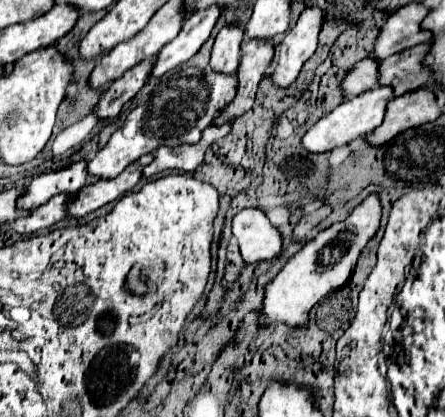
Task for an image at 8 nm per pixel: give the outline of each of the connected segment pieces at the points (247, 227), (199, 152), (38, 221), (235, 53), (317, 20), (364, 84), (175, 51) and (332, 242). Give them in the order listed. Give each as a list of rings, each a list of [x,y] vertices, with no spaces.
[[[255,207],[243,209],[233,217],[233,235],[239,241],[245,263],[273,261],[283,251],[283,237],[269,217]]]
[[[225,123],[221,127],[215,127],[215,125],[209,125],[205,131],[203,131],[203,137],[199,143],[195,145],[181,145],[181,147],[159,147],[153,155],[153,163],[149,163],[145,169],[143,169],[143,177],[149,179],[153,177],[155,173],[161,173],[161,171],[167,171],[167,169],[179,169],[179,171],[193,171],[195,167],[199,167],[205,159],[205,151],[221,137],[225,137],[229,133],[231,125]]]
[[[55,195],[53,199],[49,199],[49,203],[37,207],[31,211],[31,215],[21,217],[13,223],[13,231],[21,233],[21,235],[31,235],[39,229],[47,229],[53,223],[61,221],[63,217],[67,217],[65,213],[65,201],[69,199],[69,195]]]
[[[237,25],[223,27],[219,35],[215,37],[213,51],[211,51],[211,61],[209,67],[213,71],[223,71],[223,73],[235,73],[239,65],[239,45],[243,39],[243,29]]]
[[[307,7],[297,23],[287,31],[283,41],[275,47],[277,65],[269,75],[273,85],[287,89],[299,75],[303,63],[317,49],[317,35],[323,23],[323,11],[319,7]]]
[[[367,57],[363,61],[359,61],[345,77],[343,81],[343,95],[345,99],[357,97],[359,93],[371,89],[373,85],[377,85],[377,69],[379,63],[373,57]]]
[[[209,7],[205,11],[195,11],[187,17],[187,21],[183,23],[181,33],[161,49],[161,53],[157,55],[153,69],[151,69],[151,79],[159,79],[163,77],[167,71],[175,69],[177,65],[189,61],[199,47],[209,39],[211,29],[219,17],[219,9],[217,7]]]
[[[371,193],[361,205],[353,209],[353,213],[341,221],[321,231],[315,239],[311,239],[301,251],[297,251],[287,265],[279,271],[279,275],[265,287],[265,305],[261,309],[261,323],[287,323],[291,327],[305,325],[311,307],[323,299],[327,293],[343,287],[351,277],[357,257],[361,255],[367,241],[379,231],[381,225],[381,199],[379,193]]]

